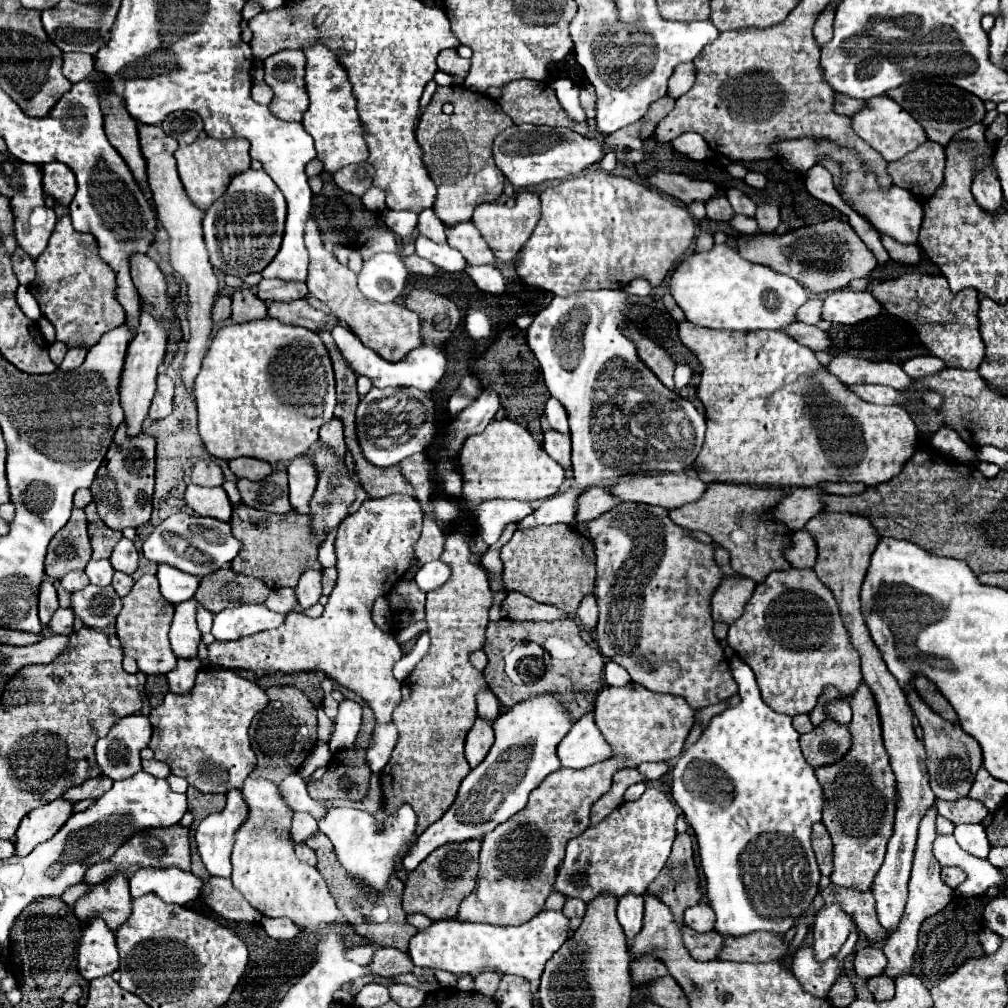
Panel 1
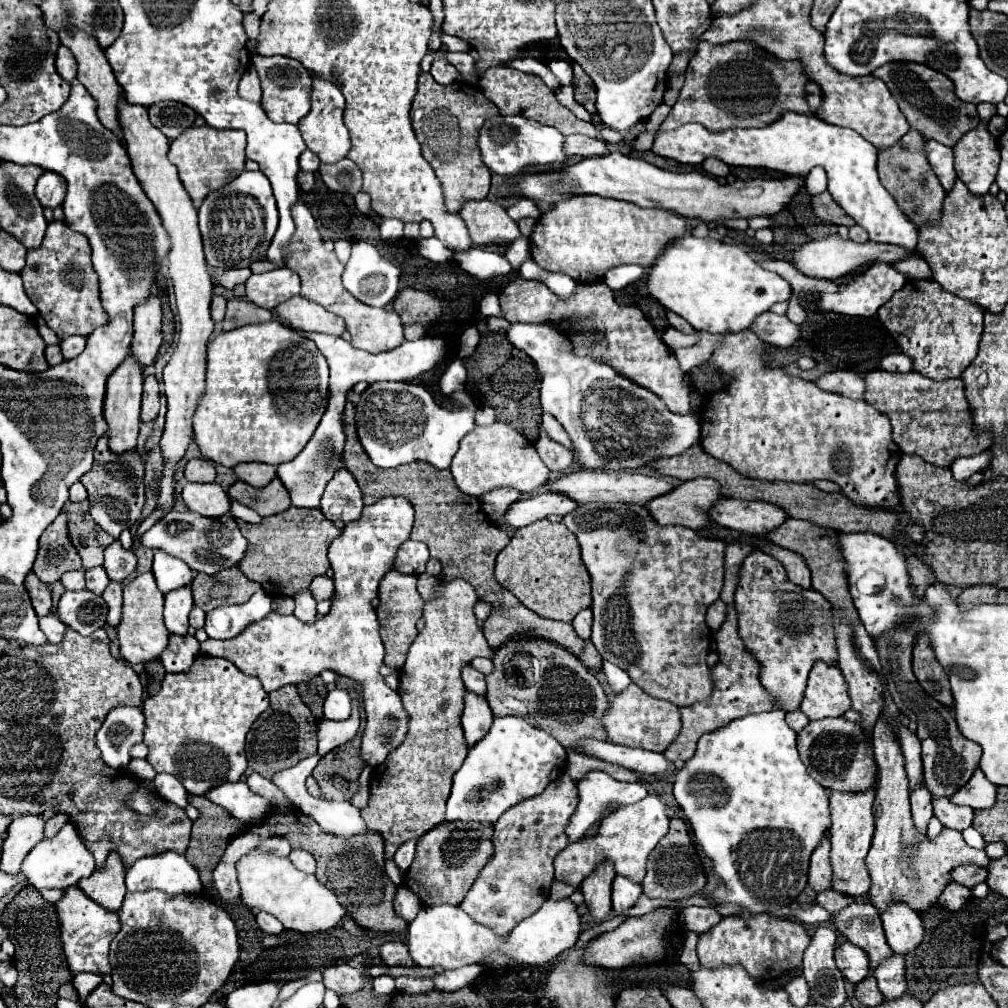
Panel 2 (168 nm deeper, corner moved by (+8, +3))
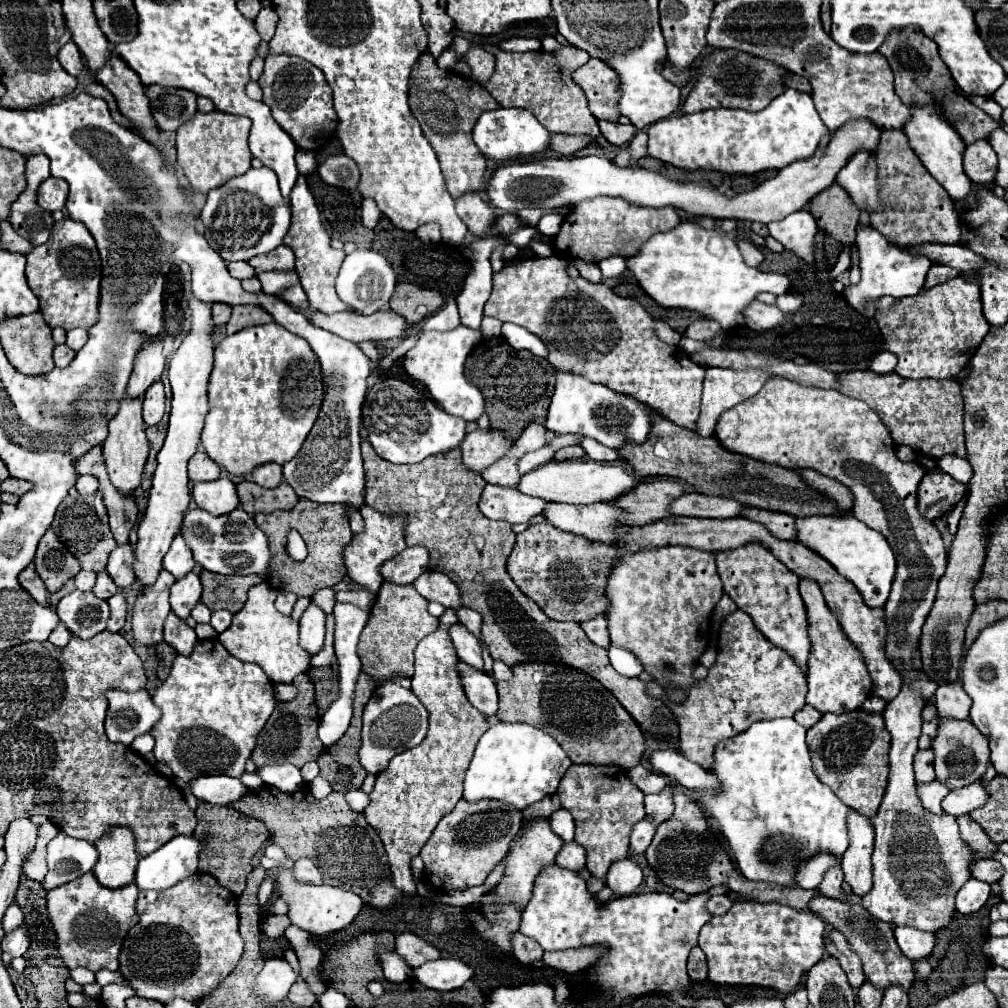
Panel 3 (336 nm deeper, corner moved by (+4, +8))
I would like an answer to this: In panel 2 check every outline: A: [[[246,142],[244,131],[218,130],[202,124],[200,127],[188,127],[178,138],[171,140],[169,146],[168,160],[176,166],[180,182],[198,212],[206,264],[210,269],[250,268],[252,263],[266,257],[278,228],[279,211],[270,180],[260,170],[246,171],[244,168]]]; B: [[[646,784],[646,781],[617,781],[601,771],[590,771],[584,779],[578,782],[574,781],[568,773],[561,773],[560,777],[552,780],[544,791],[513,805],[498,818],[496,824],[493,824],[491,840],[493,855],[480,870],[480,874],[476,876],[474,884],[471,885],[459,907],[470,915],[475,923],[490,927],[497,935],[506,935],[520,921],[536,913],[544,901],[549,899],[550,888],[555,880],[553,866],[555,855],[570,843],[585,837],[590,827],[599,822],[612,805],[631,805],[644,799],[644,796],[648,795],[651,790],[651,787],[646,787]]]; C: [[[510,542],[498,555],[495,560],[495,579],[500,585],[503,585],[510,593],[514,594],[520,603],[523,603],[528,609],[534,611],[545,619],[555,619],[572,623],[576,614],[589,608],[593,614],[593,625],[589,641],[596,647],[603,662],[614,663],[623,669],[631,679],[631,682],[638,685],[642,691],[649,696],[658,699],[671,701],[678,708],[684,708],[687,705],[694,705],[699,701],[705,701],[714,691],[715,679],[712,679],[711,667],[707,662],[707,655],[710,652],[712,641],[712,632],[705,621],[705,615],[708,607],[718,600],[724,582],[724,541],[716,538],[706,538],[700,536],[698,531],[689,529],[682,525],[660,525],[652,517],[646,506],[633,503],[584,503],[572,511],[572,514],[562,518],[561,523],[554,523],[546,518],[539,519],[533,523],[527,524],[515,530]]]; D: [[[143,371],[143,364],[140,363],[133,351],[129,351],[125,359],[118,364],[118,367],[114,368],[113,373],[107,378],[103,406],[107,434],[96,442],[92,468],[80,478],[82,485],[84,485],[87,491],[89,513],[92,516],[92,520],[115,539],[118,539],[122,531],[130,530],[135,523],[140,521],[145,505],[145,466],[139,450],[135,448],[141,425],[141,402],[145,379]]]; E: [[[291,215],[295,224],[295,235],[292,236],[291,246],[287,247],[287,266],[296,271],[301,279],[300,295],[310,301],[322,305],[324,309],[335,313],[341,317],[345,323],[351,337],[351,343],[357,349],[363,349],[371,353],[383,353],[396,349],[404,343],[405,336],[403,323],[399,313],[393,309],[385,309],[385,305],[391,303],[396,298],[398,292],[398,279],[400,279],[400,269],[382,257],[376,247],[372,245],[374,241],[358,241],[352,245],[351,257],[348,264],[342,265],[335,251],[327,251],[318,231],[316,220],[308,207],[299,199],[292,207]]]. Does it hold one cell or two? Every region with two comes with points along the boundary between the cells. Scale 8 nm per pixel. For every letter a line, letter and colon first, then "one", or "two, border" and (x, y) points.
A: two, border (245, 170), (242, 170), (219, 188), (212, 190), (203, 199), (198, 209)
B: two, border (577, 782), (578, 801), (575, 811), (566, 825), (566, 833), (570, 842)
C: two, border (561, 521), (575, 536), (579, 545), (581, 560), (590, 578), (591, 602), (589, 607)
D: two, border (106, 435), (109, 448), (113, 452), (120, 453), (135, 448)
E: two, border (345, 265), (341, 274), (342, 284), (360, 301), (371, 306), (383, 307)

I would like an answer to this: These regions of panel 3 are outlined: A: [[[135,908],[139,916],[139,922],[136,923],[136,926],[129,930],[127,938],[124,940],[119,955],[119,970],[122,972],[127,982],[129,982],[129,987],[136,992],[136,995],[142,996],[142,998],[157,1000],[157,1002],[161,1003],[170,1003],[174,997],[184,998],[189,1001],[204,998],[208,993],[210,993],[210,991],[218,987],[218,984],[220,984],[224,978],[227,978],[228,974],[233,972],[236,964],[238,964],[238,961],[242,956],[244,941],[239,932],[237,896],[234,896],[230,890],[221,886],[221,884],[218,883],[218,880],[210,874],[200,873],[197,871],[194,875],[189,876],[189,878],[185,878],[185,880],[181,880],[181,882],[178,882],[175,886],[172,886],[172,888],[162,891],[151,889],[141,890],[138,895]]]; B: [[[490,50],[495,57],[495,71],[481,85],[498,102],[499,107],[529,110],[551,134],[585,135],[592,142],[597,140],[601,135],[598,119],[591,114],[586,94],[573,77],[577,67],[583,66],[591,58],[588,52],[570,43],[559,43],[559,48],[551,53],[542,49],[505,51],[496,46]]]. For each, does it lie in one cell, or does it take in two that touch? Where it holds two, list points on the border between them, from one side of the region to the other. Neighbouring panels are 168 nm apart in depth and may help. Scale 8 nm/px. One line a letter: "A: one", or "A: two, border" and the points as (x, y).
A: one
B: one

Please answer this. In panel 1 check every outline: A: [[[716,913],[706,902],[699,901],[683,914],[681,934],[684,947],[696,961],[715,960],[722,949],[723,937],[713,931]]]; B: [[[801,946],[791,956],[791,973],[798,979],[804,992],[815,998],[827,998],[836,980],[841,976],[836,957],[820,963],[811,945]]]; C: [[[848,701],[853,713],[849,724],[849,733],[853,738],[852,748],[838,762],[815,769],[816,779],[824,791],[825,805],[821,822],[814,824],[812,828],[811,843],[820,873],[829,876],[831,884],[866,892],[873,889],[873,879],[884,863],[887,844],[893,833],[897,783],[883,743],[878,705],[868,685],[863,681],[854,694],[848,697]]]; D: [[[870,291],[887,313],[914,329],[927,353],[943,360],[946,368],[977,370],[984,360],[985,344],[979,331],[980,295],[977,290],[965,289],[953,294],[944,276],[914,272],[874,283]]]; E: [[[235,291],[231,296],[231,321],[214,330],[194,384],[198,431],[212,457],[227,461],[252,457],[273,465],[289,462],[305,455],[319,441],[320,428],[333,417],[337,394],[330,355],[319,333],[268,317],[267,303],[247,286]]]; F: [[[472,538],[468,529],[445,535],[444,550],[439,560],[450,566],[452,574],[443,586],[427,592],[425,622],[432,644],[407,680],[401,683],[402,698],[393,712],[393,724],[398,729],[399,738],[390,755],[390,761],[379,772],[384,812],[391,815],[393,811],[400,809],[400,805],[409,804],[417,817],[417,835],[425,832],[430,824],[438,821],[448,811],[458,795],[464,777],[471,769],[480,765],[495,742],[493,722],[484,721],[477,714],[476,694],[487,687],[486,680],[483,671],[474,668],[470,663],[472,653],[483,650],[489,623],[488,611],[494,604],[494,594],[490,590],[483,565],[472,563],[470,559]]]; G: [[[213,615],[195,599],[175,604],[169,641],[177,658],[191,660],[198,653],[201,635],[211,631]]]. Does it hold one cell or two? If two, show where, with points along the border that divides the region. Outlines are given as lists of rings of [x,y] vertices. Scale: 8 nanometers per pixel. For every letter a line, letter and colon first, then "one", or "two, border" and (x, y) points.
A: two, border (682, 926), (690, 927), (695, 931), (712, 931)
B: one
C: two, border (822, 821), (832, 843), (832, 870), (830, 876)
D: one
E: two, border (267, 317), (252, 319), (242, 323), (230, 322)
F: two, border (477, 716), (465, 735), (464, 742), (464, 757), (471, 768)
G: two, border (197, 605), (195, 622), (201, 634)

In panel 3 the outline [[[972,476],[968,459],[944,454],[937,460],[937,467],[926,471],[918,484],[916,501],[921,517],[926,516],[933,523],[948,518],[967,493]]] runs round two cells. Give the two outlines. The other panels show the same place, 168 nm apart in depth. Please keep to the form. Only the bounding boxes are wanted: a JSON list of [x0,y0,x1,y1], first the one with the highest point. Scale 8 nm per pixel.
[[936,454,973,485],[916,469,967,522]]

